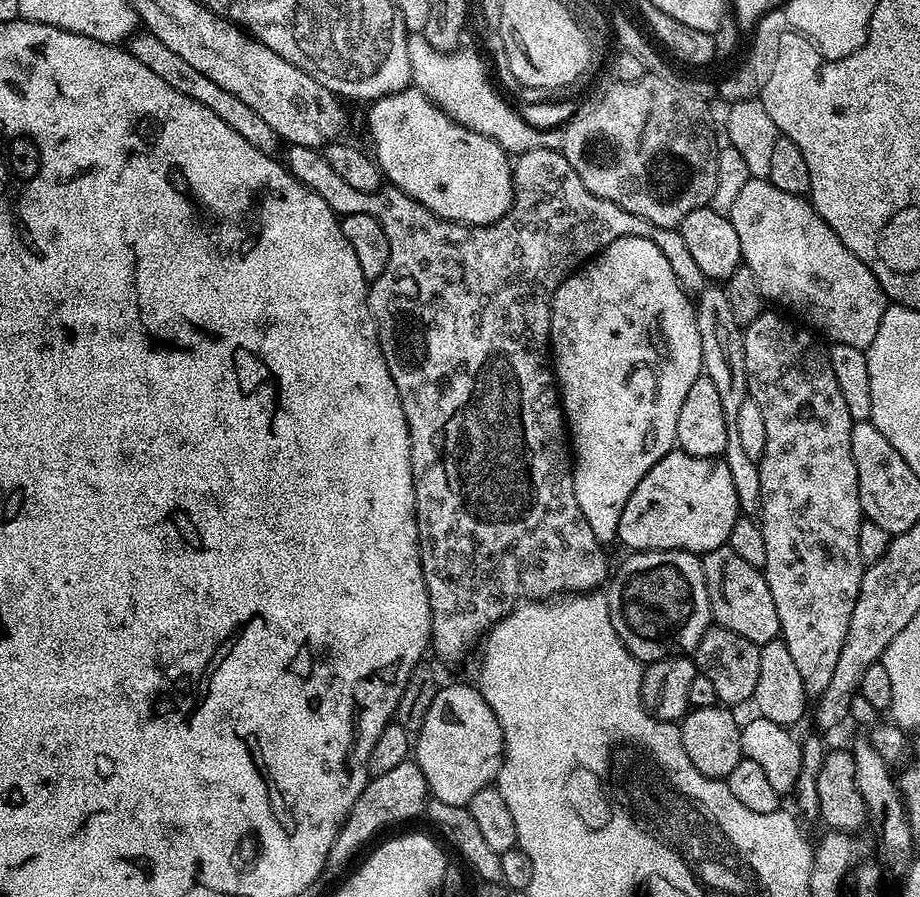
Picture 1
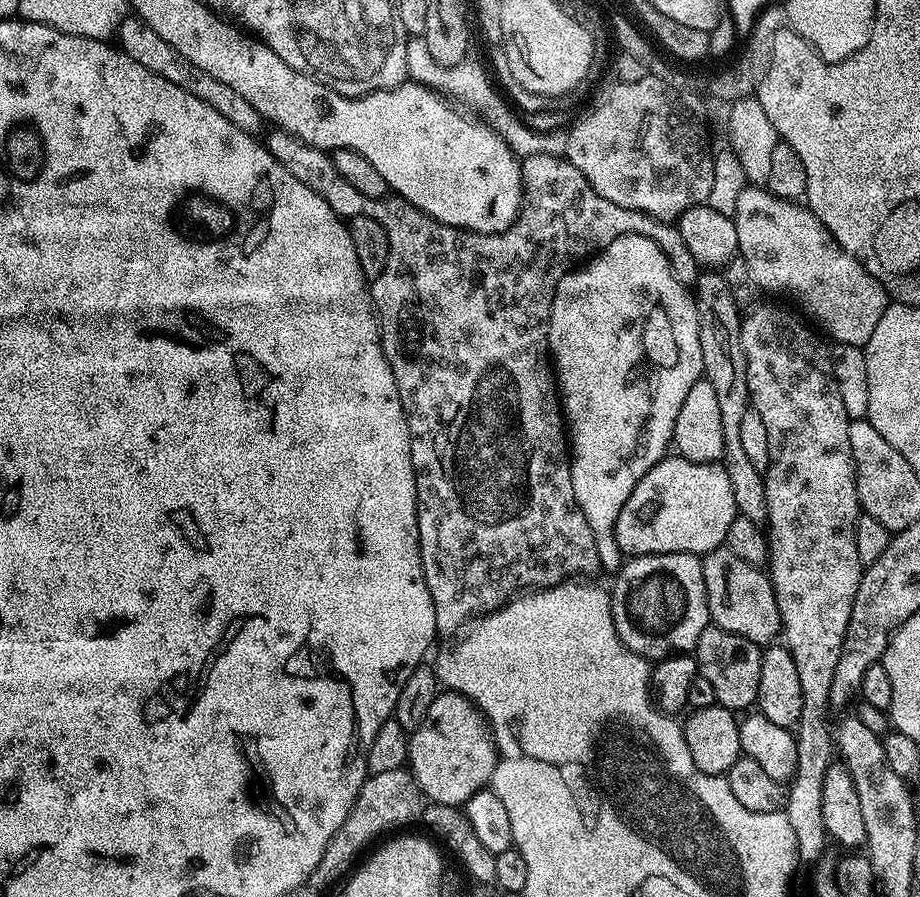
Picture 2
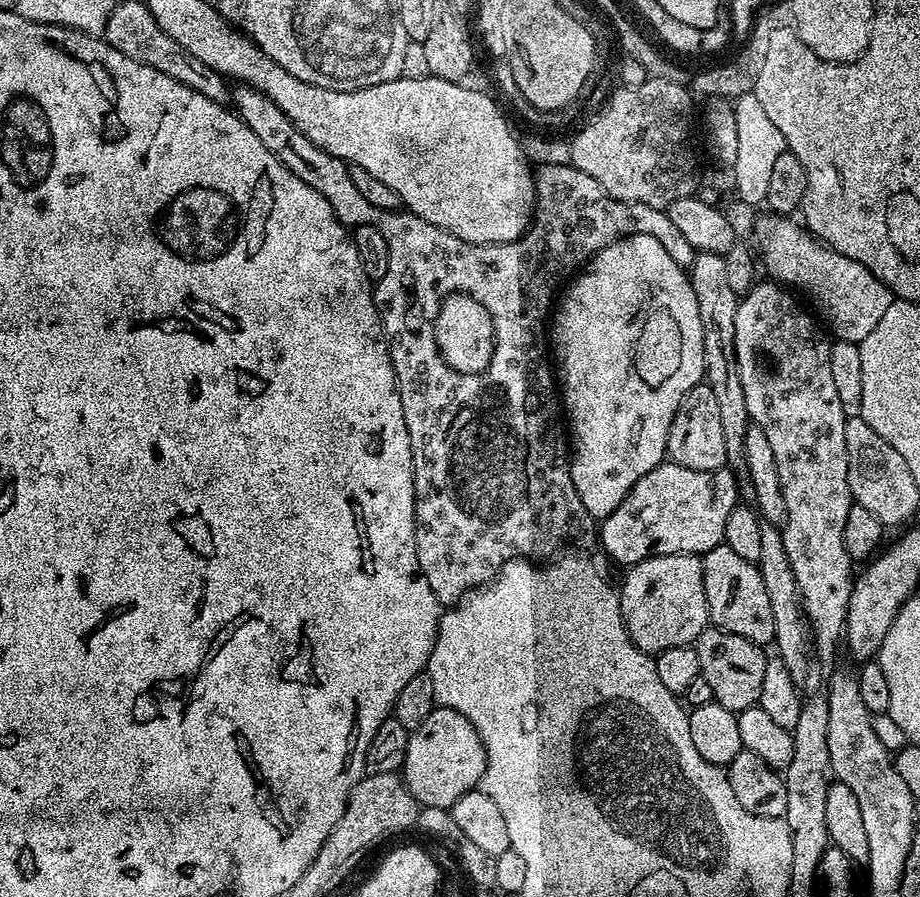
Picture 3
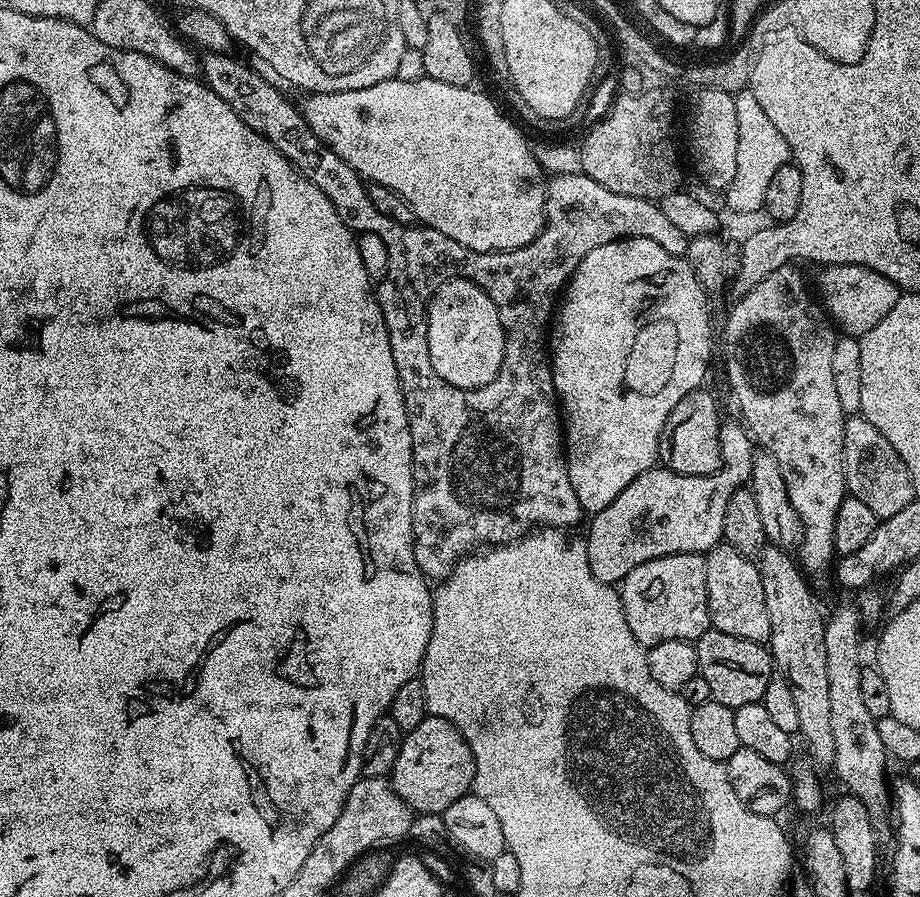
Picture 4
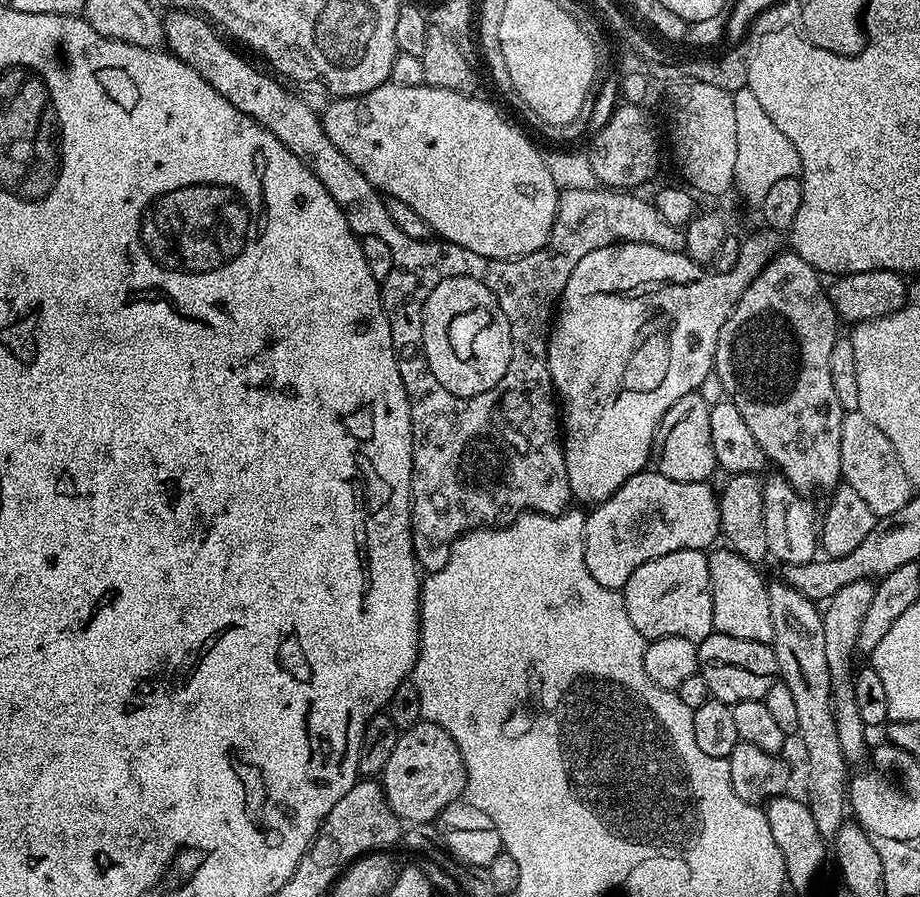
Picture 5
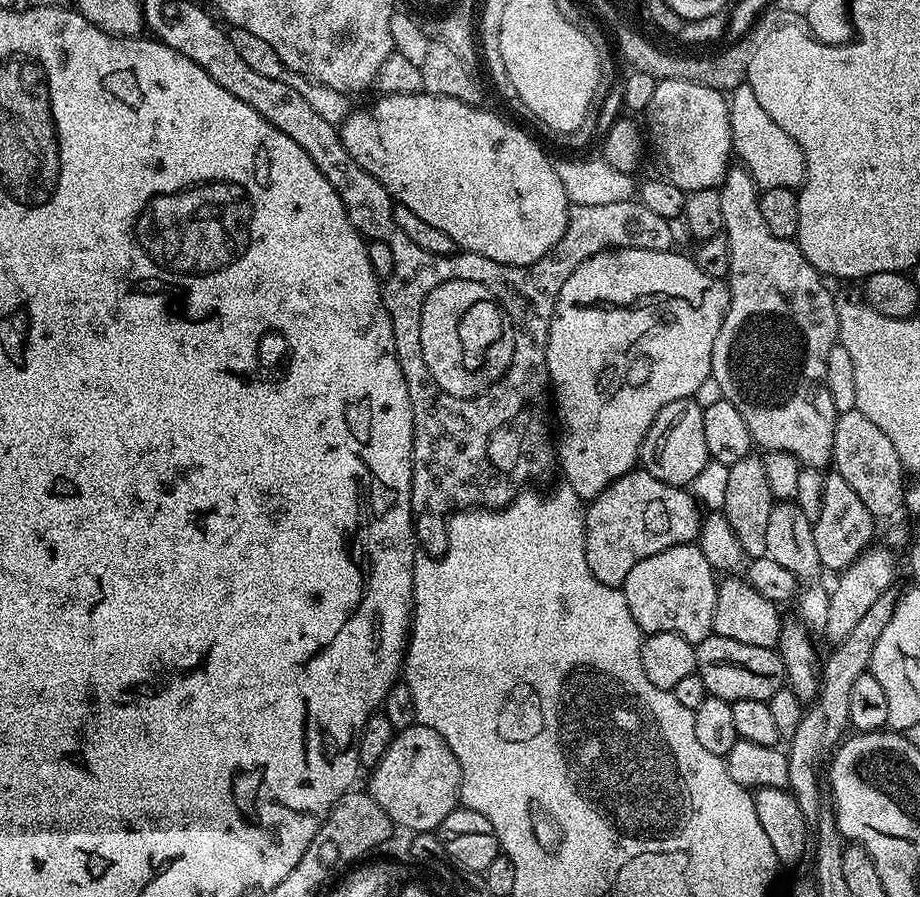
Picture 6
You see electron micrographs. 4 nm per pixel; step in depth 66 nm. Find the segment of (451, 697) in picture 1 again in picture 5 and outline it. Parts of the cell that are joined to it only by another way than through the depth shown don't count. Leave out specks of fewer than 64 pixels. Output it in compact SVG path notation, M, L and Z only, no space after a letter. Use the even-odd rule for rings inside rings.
M421 719L420 723L412 729L401 731L398 746L394 746L394 754L390 754L390 762L386 762L384 767L382 787L389 806L401 821L407 822L409 825L439 821L446 806L461 799L468 787L466 766L454 738L450 738L450 734L446 734L446 730L442 730L442 726L431 724L425 719Z

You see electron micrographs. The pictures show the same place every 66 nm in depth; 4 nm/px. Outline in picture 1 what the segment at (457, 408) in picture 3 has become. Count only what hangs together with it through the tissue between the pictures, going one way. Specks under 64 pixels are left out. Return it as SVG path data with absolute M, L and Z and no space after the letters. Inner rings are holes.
M288 144L288 160L286 167L298 182L305 184L314 194L318 194L341 217L352 214L368 214L381 223L390 244L389 261L385 272L377 280L371 281L368 289L368 305L376 320L376 333L380 339L380 349L386 358L386 366L390 370L390 378L394 378L394 386L398 386L398 398L402 402L402 410L408 423L408 437L412 447L412 481L414 482L414 498L416 499L416 521L420 535L420 561L424 571L424 581L428 591L428 601L432 611L431 651L437 652L444 660L456 660L472 643L479 641L492 625L497 624L503 616L507 616L513 608L534 600L551 600L561 594L588 594L600 583L603 585L609 579L608 556L605 545L594 538L594 530L582 514L578 502L574 498L574 482L572 481L573 461L570 459L570 437L566 431L564 410L560 402L558 385L550 363L550 337L552 334L552 296L556 287L569 274L577 271L597 256L610 242L617 238L646 238L654 242L666 254L670 262L670 270L674 270L674 278L689 294L699 293L705 287L706 277L698 270L686 242L682 242L682 234L675 228L654 226L646 218L638 218L638 214L630 214L630 210L622 210L614 202L606 198L598 198L598 194L590 194L586 190L586 182L578 178L578 170L570 166L570 162L560 150L526 150L515 157L512 165L512 191L514 199L512 209L505 214L504 219L495 224L473 226L471 224L455 224L453 220L444 220L436 216L426 206L422 206L414 198L407 196L402 190L391 186L382 186L376 192L354 190L350 182L345 182L338 174L334 174L334 166L326 162L323 151L297 144Z

